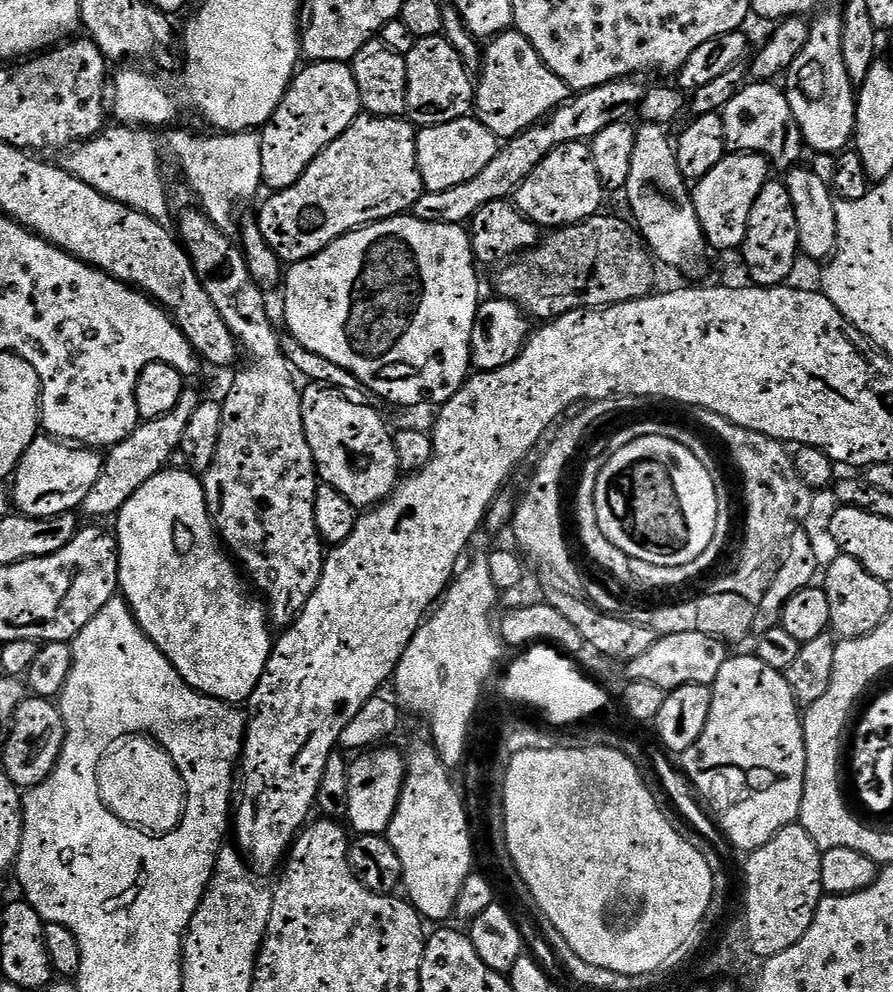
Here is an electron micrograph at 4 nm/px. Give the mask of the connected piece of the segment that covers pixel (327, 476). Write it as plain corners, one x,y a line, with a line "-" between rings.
309,383
307,387
302,392
302,422
314,454
317,477
334,486
358,510
383,504
396,491
402,476
393,433
388,433
383,418
374,409
355,404
355,399
319,384

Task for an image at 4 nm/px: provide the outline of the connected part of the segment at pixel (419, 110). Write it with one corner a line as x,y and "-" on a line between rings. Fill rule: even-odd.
443,35
417,39
414,50
404,57
406,62
407,119
417,129
442,126
446,122
467,117
474,108
474,80
462,62
458,50

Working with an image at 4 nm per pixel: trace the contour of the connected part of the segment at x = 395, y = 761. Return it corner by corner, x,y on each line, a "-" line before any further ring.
377,746
371,750
364,750
355,761
351,761
348,768
350,774
350,806
348,807
347,823
351,831
366,836
379,836
387,833
390,822
394,818
394,810
400,801
404,790
406,773
406,756
392,746

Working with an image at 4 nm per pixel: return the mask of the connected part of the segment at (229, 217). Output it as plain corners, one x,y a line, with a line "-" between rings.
229,132
219,137
220,148
212,148
212,144
204,136
180,136
176,140
176,152
180,155
180,164
184,167
184,176
192,187
192,192
197,196
199,207
208,213
209,218
219,228
231,229
231,224
237,223
235,212
239,210
240,204
252,200
256,191
262,188
262,138
260,132

